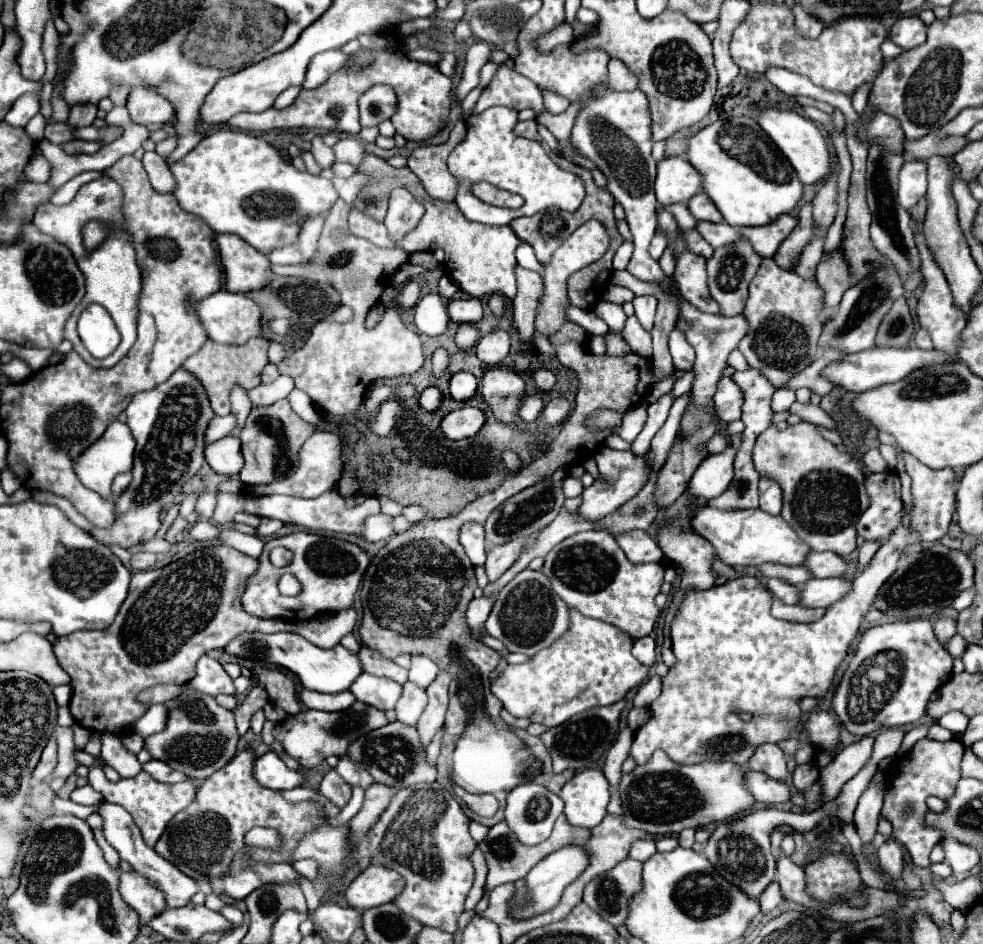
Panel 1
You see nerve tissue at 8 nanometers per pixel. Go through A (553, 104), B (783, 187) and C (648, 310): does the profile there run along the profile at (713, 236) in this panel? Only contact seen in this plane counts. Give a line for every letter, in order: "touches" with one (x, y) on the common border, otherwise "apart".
A: apart
B: touches (731, 224)
C: apart

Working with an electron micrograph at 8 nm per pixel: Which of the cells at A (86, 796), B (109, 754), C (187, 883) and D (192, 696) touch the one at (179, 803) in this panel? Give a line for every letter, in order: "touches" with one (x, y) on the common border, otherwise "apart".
A: touches (96, 790)
B: touches (131, 776)
C: touches (133, 819)
D: touches (192, 779)

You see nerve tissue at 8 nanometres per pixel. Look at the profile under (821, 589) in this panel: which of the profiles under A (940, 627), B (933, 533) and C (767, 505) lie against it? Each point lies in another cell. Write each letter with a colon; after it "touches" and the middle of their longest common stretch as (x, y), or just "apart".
A: apart
B: apart
C: apart

